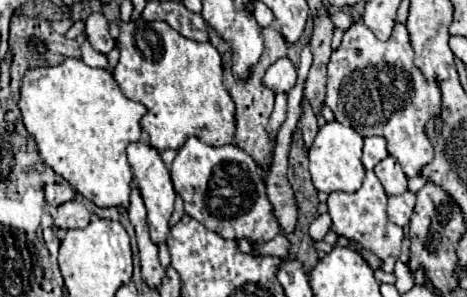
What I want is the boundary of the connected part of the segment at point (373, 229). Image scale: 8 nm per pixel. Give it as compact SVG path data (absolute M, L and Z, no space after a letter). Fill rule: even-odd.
M372 170L366 172L366 178L362 182L362 188L348 194L348 192L332 192L328 196L328 214L332 216L332 230L336 230L340 236L346 236L354 242L360 242L364 248L372 250L382 262L384 272L394 270L394 262L400 254L400 244L404 238L404 232L400 226L392 224L386 216L386 192L376 178Z

